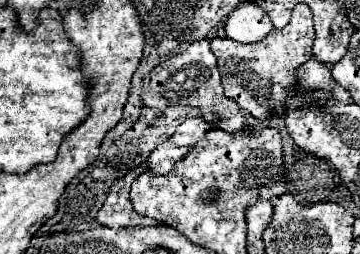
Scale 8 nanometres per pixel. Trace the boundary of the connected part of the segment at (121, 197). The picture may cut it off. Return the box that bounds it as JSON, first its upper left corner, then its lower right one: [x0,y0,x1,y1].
[96,164,161,229]

